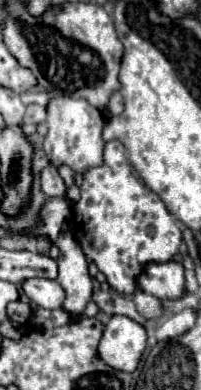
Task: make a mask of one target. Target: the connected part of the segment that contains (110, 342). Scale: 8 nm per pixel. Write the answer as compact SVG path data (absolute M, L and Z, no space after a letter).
M113 316L103 330L99 358L115 370L133 372L139 366L145 346L147 332L139 322L127 316Z

